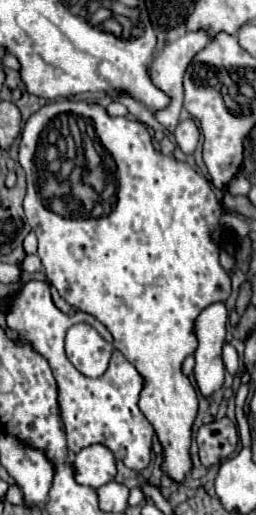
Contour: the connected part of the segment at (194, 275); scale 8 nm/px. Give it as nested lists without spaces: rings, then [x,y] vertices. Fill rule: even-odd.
[[[61,99],[57,103],[43,105],[27,119],[21,131],[19,163],[27,173],[27,195],[23,207],[27,221],[39,239],[37,253],[49,283],[71,307],[99,319],[113,335],[113,347],[121,351],[125,359],[143,375],[145,389],[141,391],[139,409],[149,419],[163,445],[163,471],[171,479],[183,481],[191,469],[189,441],[191,425],[197,415],[197,395],[189,379],[181,373],[181,363],[187,355],[193,355],[197,347],[193,323],[199,311],[211,303],[225,301],[231,293],[231,279],[219,265],[219,247],[213,241],[215,229],[219,229],[219,217],[223,213],[221,201],[215,197],[211,183],[189,163],[155,151],[147,127],[141,121],[111,117],[105,107],[97,103]],[[89,133],[93,133],[93,137],[97,133],[95,139],[101,141],[105,151],[109,151],[113,165],[117,165],[117,191],[113,191],[105,203],[105,215],[95,217],[95,221],[87,221],[87,217],[91,217],[89,213],[79,215],[69,207],[71,199],[75,197],[69,185],[65,153],[69,151],[71,155],[71,145],[87,145]]]

